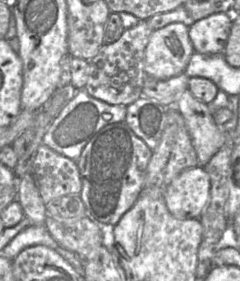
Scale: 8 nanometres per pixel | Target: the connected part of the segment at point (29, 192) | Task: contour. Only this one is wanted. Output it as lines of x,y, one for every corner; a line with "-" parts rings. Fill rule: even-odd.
31,173
18,178
17,199
22,206
23,212
33,224
41,225
45,223
47,212
35,180

